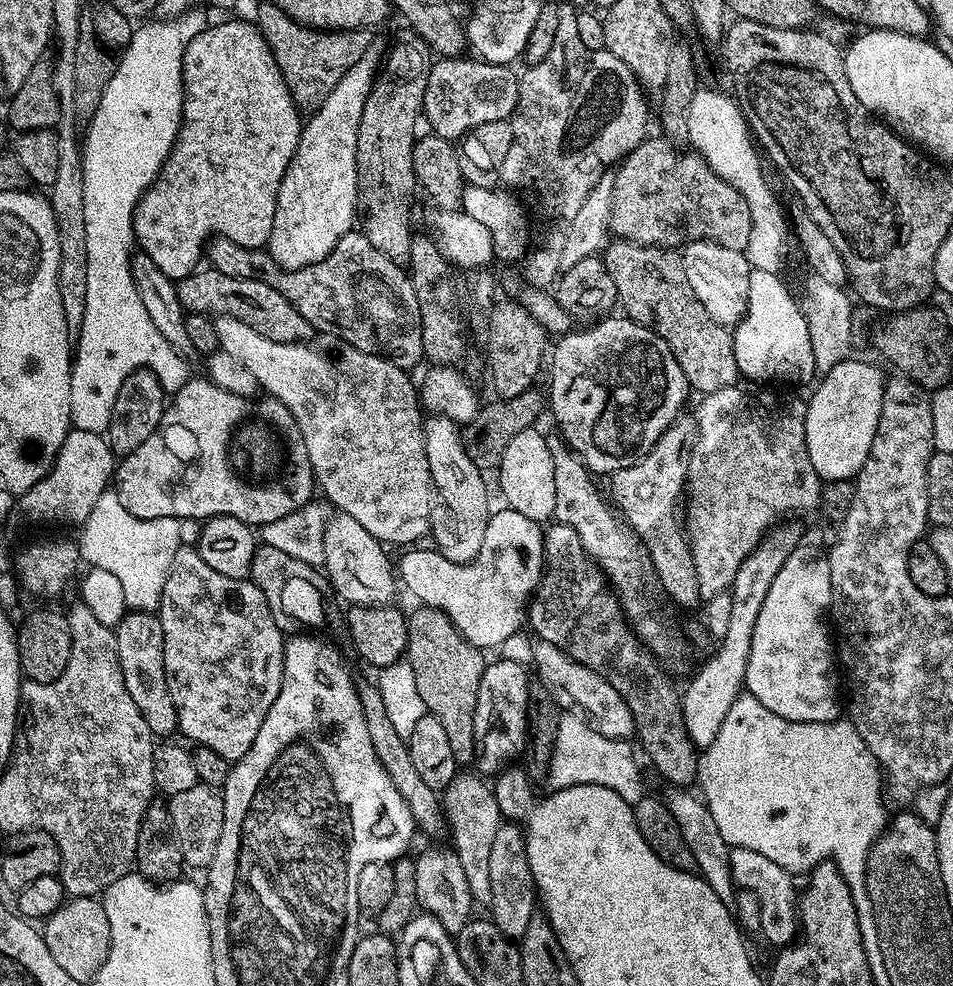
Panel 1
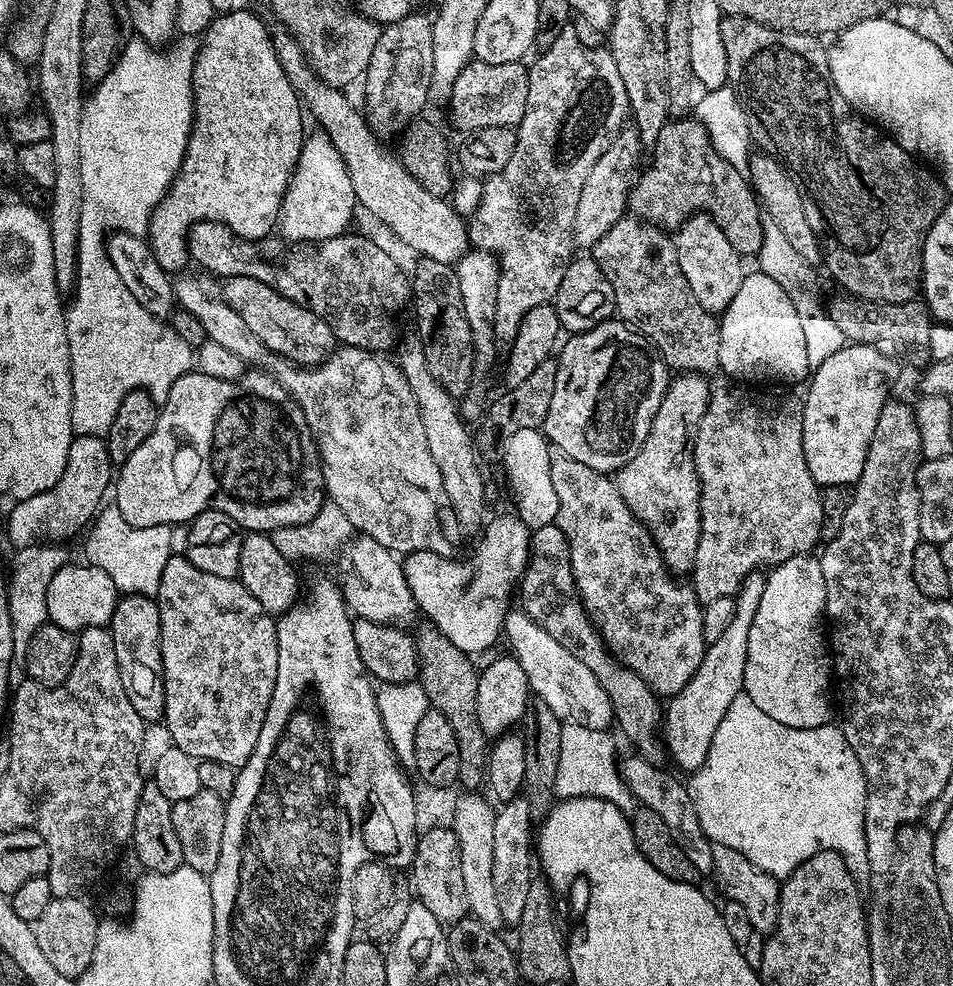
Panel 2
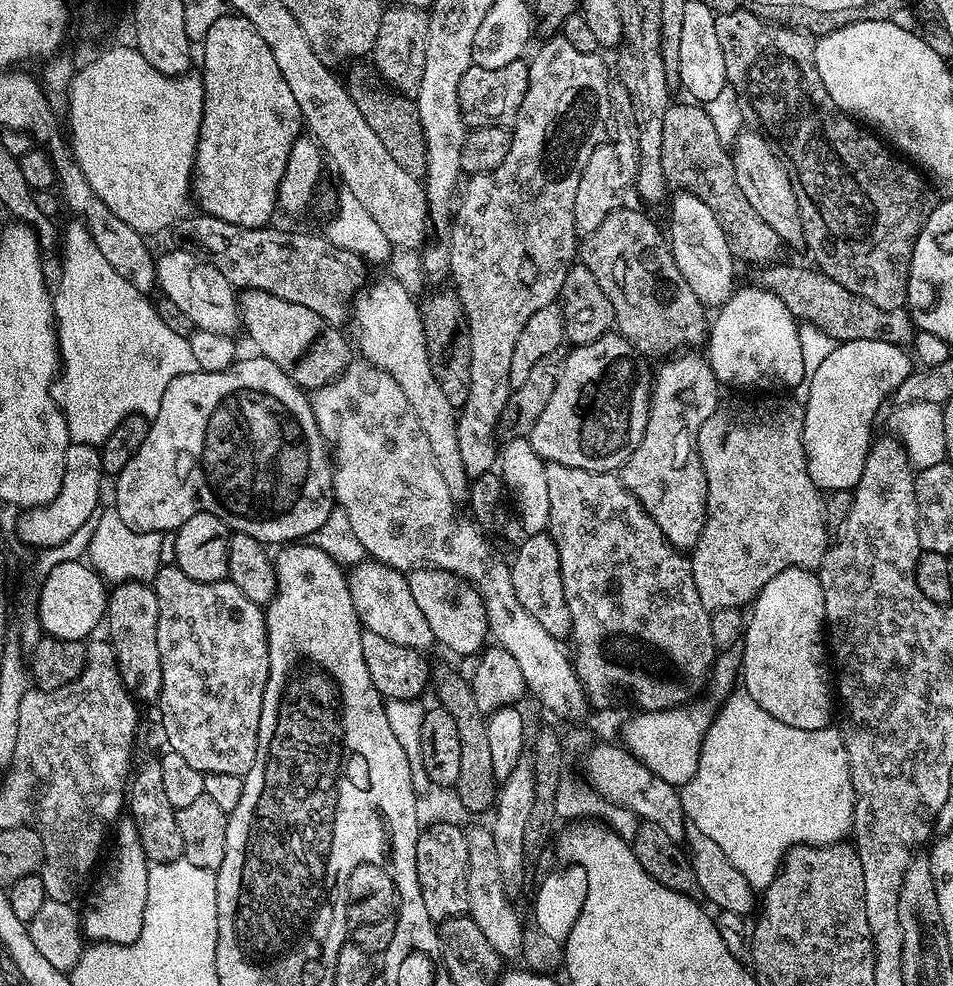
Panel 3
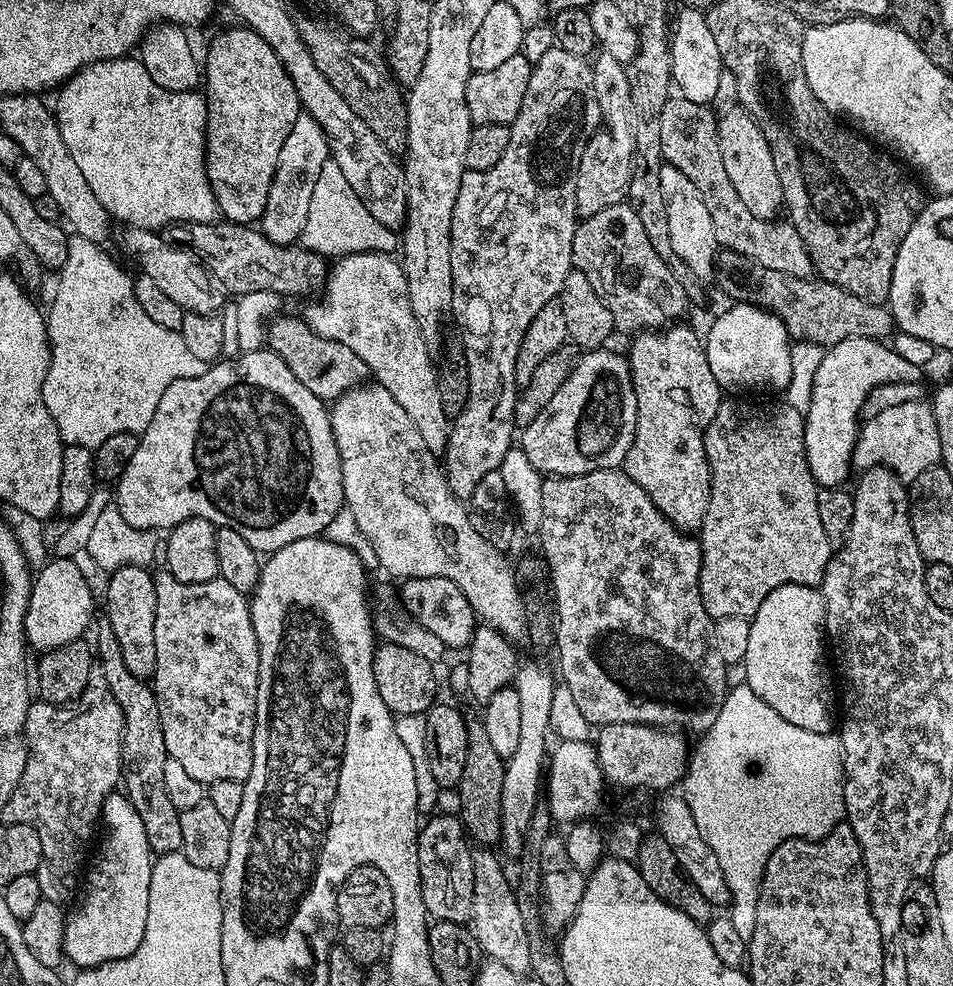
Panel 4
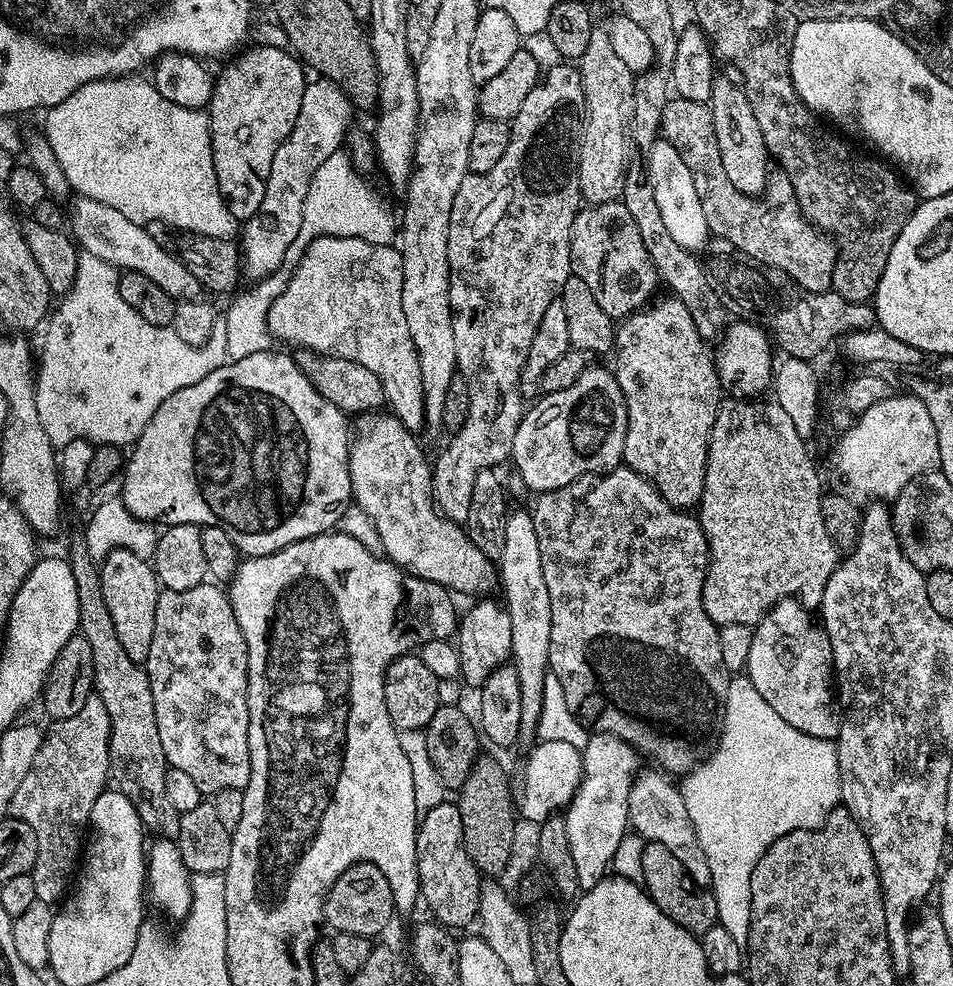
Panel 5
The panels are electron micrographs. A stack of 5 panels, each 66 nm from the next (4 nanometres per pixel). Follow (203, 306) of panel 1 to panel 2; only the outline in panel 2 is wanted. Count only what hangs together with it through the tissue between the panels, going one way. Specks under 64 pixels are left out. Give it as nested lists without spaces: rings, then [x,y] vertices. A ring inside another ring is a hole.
[[[245,275],[227,277],[222,284],[222,295],[238,314],[242,314],[250,332],[263,345],[293,364],[315,367],[327,359],[335,349],[335,336],[324,319],[306,310],[305,307],[290,302],[284,295],[278,294],[272,286],[256,278],[246,278]]]

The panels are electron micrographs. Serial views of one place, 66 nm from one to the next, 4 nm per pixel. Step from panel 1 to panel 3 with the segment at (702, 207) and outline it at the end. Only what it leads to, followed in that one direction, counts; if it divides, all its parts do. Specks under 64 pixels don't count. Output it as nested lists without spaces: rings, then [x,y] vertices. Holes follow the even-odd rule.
[[[696,102],[687,103],[669,103],[666,118],[662,118],[664,179],[669,185],[702,198],[702,202],[706,202],[706,206],[714,210],[720,224],[736,224],[732,254],[737,261],[749,260],[752,264],[760,264],[759,266],[775,261],[779,257],[776,255],[779,254],[780,248],[782,249],[778,234],[774,234],[774,230],[770,230],[770,226],[766,226],[766,222],[762,222],[758,214],[754,214],[754,206],[750,206],[750,202],[746,202],[746,198],[740,196],[740,191],[732,179],[732,152],[714,131],[714,122],[710,122],[707,107]],[[727,208],[728,212],[724,212]]]

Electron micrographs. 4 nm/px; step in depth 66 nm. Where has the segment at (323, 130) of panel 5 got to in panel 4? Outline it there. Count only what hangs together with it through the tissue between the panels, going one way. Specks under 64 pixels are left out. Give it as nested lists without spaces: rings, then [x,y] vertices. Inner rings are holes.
[[[300,115],[294,126],[290,126],[290,134],[286,134],[282,142],[278,166],[270,182],[270,194],[266,194],[266,206],[258,221],[259,231],[263,232],[267,240],[292,246],[303,237],[306,218],[310,215],[310,197],[314,194],[318,174],[322,174],[322,166],[326,166],[329,158],[328,139],[322,126],[318,126],[312,116]]]

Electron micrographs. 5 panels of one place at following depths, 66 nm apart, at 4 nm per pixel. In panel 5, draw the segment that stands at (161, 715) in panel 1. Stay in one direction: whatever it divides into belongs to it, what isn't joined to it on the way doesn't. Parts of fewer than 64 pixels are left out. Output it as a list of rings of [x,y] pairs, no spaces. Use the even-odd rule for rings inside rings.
[[[121,548],[108,553],[99,561],[99,565],[102,598],[106,598],[106,607],[110,610],[118,642],[122,642],[129,658],[143,665],[150,654],[150,638],[154,638],[154,610],[162,591],[162,585],[156,579],[155,567],[145,557]]]

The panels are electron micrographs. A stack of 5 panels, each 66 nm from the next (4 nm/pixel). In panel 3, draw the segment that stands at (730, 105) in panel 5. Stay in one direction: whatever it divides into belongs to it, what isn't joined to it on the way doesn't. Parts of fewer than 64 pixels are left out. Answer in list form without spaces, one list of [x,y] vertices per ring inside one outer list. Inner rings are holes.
[[[760,130],[741,131],[732,152],[732,179],[740,196],[754,206],[754,214],[778,234],[785,245],[800,248],[803,241],[799,233],[802,229],[802,218],[798,214],[798,198],[794,194],[794,186],[786,174],[780,161],[780,155],[774,149],[772,141]]]

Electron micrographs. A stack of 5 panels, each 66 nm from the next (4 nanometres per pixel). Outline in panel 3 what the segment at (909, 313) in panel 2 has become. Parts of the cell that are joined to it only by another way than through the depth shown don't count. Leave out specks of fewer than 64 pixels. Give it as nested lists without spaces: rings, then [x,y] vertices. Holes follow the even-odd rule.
[[[780,263],[765,267],[761,271],[765,272],[758,279],[758,284],[761,288],[776,294],[797,321],[814,325],[835,342],[874,339],[875,342],[904,346],[913,339],[914,325],[907,311],[899,308],[882,310],[882,306],[866,302],[866,298],[846,290],[846,286],[838,286],[838,282],[834,282],[834,278],[830,278],[824,272],[813,270],[811,267],[791,268],[788,264]]]

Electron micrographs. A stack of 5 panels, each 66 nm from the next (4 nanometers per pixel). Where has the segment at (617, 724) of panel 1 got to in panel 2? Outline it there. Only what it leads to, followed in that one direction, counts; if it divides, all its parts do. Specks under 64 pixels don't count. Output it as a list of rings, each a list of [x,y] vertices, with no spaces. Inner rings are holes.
[[[509,611],[504,620],[503,639],[508,639],[511,655],[526,670],[528,687],[531,695],[536,700],[546,702],[550,710],[559,717],[565,715],[564,708],[569,712],[571,719],[582,726],[590,726],[590,730],[605,730],[614,720],[614,701],[605,688],[604,683],[586,666],[583,662],[578,662],[566,646],[562,646],[534,622],[534,618],[528,616],[527,611]]]

